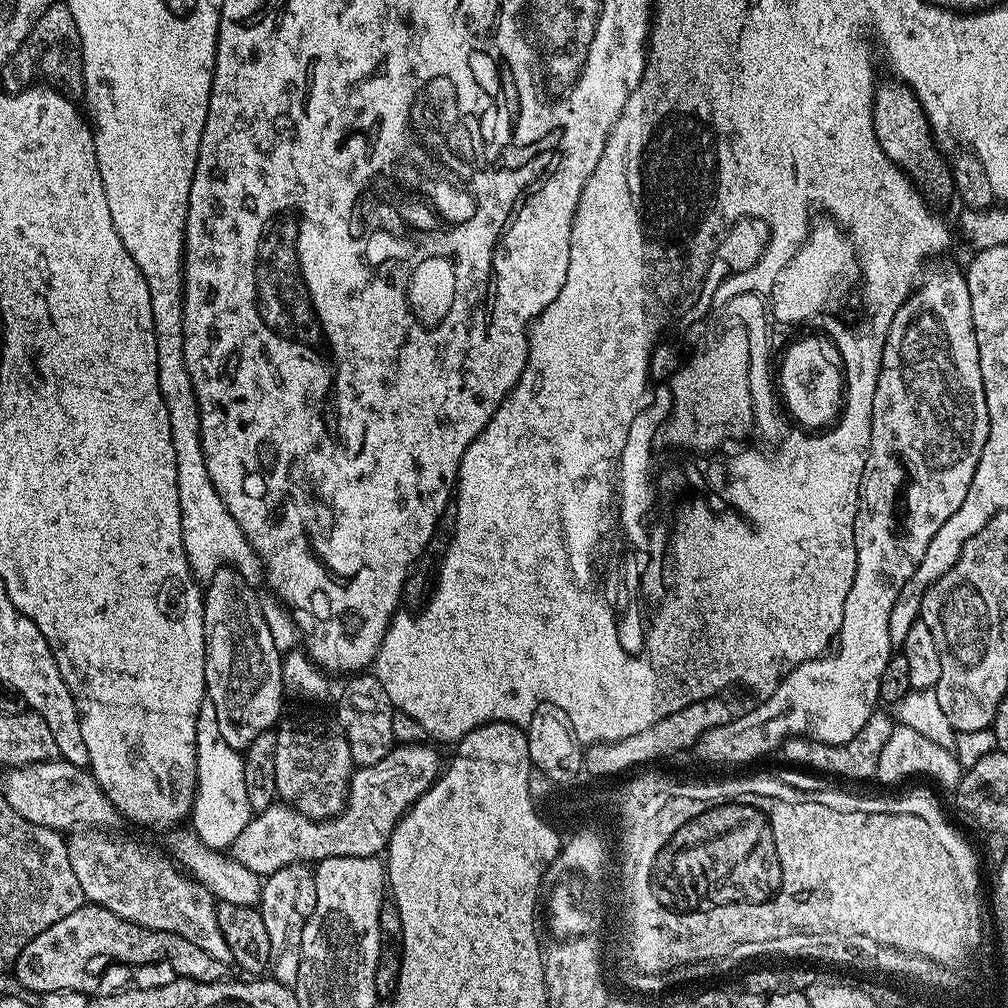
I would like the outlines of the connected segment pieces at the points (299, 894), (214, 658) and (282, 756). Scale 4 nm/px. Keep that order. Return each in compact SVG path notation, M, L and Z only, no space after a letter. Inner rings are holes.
M291 864L264 880L258 905L266 935L270 938L271 979L279 984L294 986L298 982L298 966L302 962L302 930L306 909L310 904L310 868L308 864ZM305 907L305 908L304 908Z
M225 566L218 569L203 589L206 696L214 702L222 738L237 750L248 748L258 734L277 727L276 719L286 699L282 653L274 646L274 634L270 634L264 617L262 600L248 584L251 584L249 577Z
M284 728L276 732L278 754L274 757L276 794L311 820L337 816L348 800L354 765L346 738L336 730L315 732L312 728Z

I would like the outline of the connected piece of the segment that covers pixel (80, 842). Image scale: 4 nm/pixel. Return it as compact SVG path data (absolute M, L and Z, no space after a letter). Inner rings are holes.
M76 830L67 837L70 864L82 886L85 901L118 914L118 918L126 918L126 922L182 934L182 938L194 942L194 946L206 950L218 962L231 965L230 946L226 946L226 938L218 926L217 901L212 893L162 853L143 848L136 840L108 835L112 834Z

